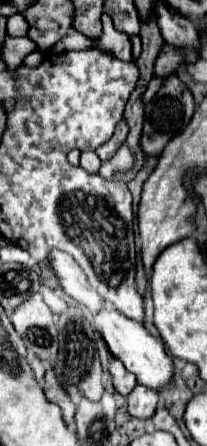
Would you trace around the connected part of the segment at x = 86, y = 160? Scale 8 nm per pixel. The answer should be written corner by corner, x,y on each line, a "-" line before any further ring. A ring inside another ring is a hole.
83,151
81,153
81,167
85,167
89,173
97,173
101,167
99,157
93,155
93,151

